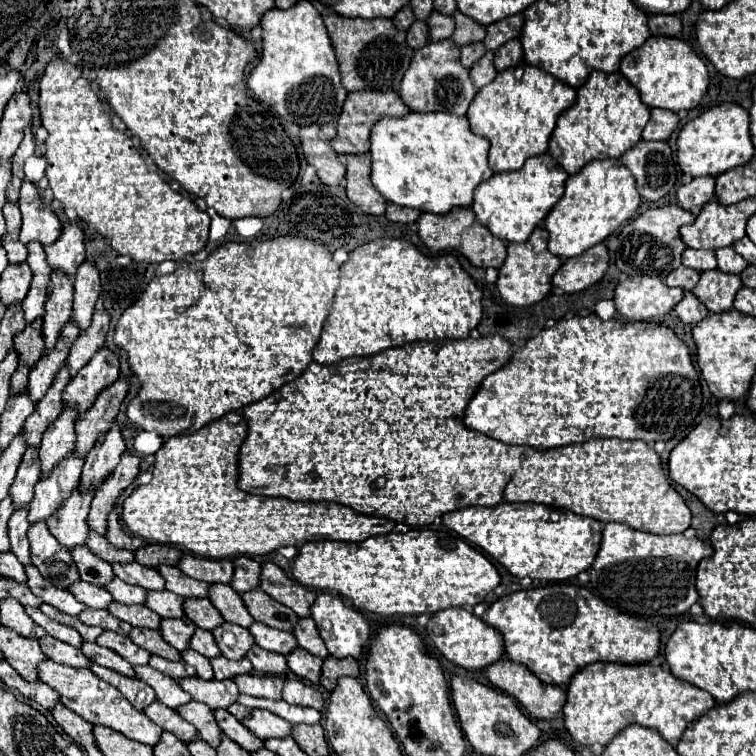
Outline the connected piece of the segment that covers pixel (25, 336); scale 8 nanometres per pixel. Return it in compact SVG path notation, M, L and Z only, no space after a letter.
M42 319L32 321L30 325L26 325L26 329L22 333L18 333L14 337L14 349L18 353L18 369L12 375L12 383L10 383L10 391L14 393L22 393L28 385L28 375L34 369L36 361L42 357L44 353L44 341L42 341Z

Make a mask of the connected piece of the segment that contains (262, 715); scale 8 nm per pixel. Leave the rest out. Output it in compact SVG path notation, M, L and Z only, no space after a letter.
M240 703L228 707L228 711L242 723L246 725L256 737L260 739L282 739L282 737L290 737L292 735L292 725L288 721L284 721L282 717L264 711L264 709L248 709Z

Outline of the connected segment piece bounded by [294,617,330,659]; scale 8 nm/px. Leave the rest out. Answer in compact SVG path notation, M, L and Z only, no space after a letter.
M312 617L300 619L296 629L294 629L294 635L296 635L298 645L302 649L306 649L308 653L312 653L316 657L322 657L322 659L330 655L324 641L322 641L322 637L320 637L320 633L318 633L318 629L316 629L316 623L312 621Z

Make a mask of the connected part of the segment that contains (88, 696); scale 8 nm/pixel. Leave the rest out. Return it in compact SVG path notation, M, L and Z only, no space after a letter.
M44 661L38 667L38 677L40 681L44 681L46 685L50 685L52 689L56 689L60 693L60 701L62 705L66 705L68 709L72 709L74 713L78 713L82 719L86 719L92 725L104 725L110 727L114 731L120 731L122 735L126 735L132 741L140 741L144 745L156 747L156 741L162 737L162 729L150 721L144 713L136 711L124 697L122 693L112 687L110 683L102 681L100 677L96 677L90 669L74 669L74 667L66 667L54 661Z

